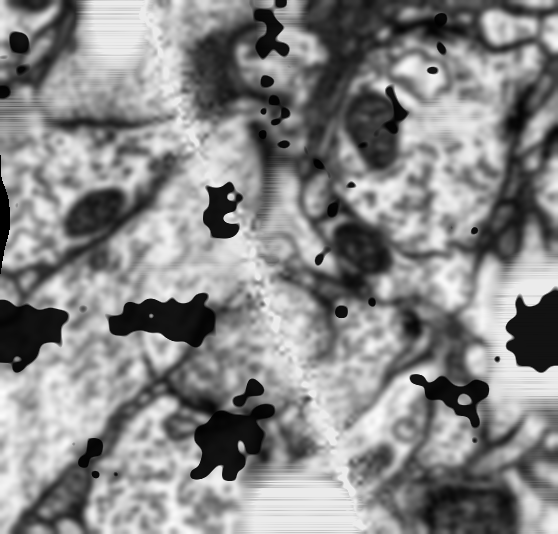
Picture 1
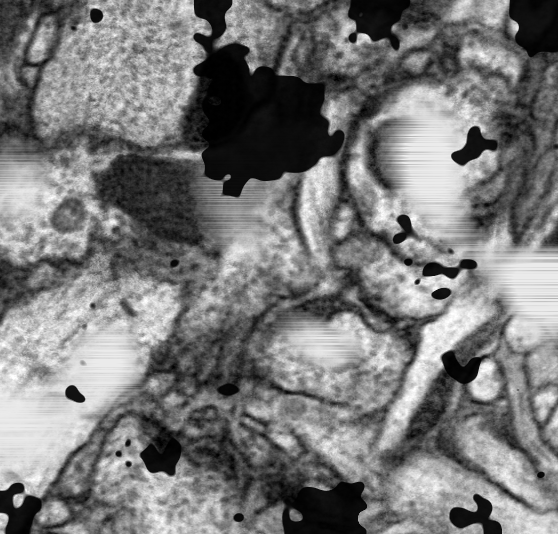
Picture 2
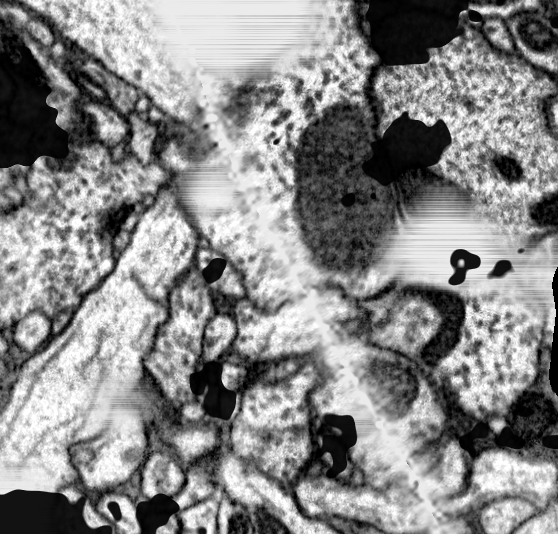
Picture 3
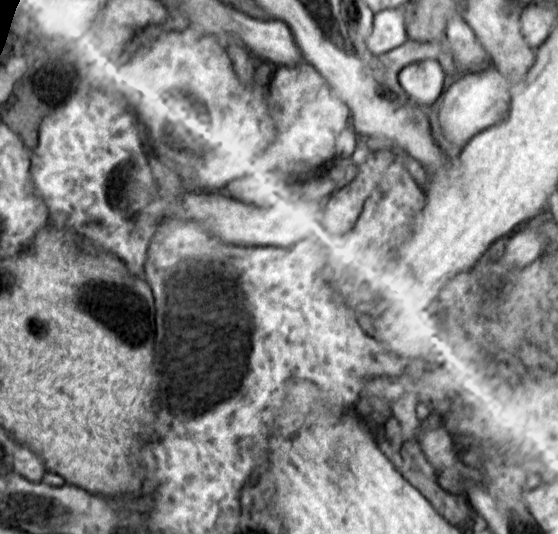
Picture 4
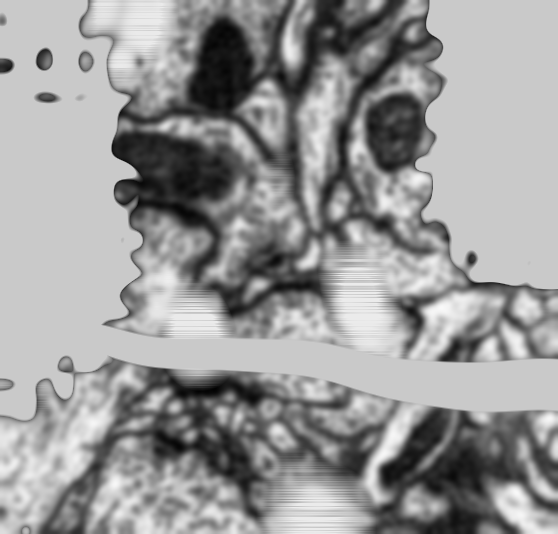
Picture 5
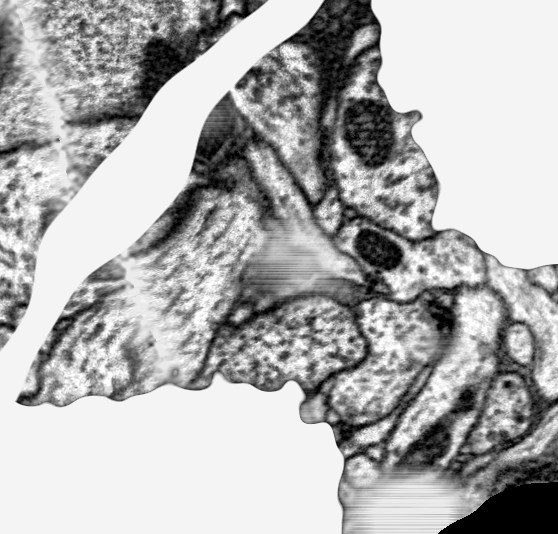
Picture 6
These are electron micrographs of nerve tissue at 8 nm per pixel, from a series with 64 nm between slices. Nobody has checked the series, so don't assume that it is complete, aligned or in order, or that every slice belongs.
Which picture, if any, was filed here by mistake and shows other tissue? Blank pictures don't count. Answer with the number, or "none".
none

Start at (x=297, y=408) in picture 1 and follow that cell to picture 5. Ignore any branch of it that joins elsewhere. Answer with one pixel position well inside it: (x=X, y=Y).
(x=285, y=441)

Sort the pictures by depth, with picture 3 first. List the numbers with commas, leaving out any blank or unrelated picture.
3, 4, 2, 5, 6, 1

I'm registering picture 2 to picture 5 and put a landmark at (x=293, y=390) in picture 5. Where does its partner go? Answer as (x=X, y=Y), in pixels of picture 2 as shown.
(x=294, y=379)

